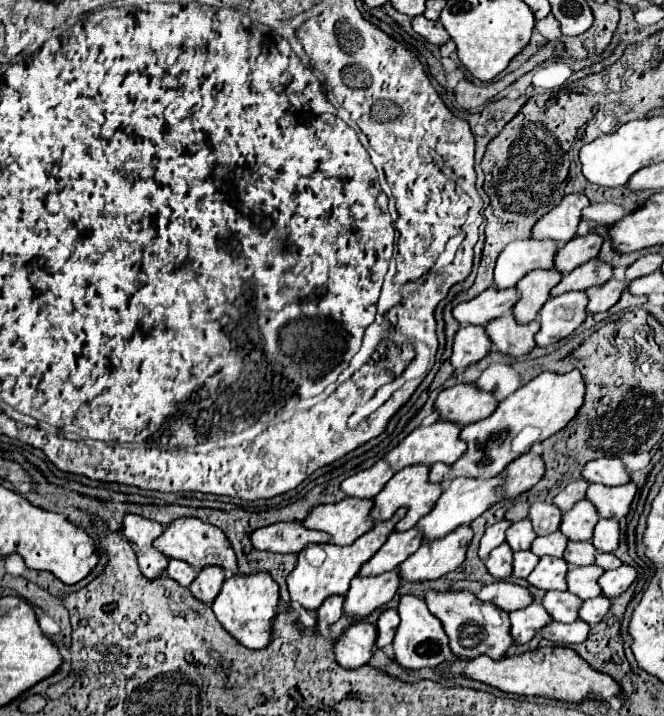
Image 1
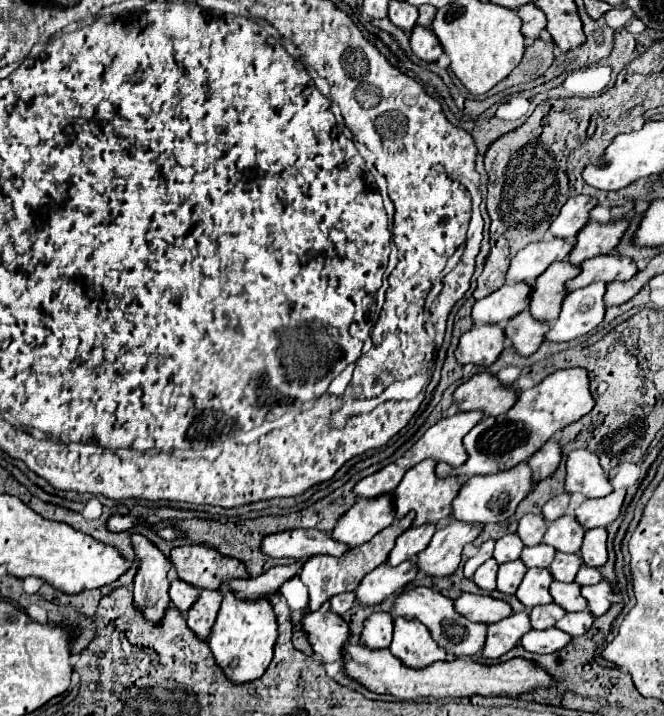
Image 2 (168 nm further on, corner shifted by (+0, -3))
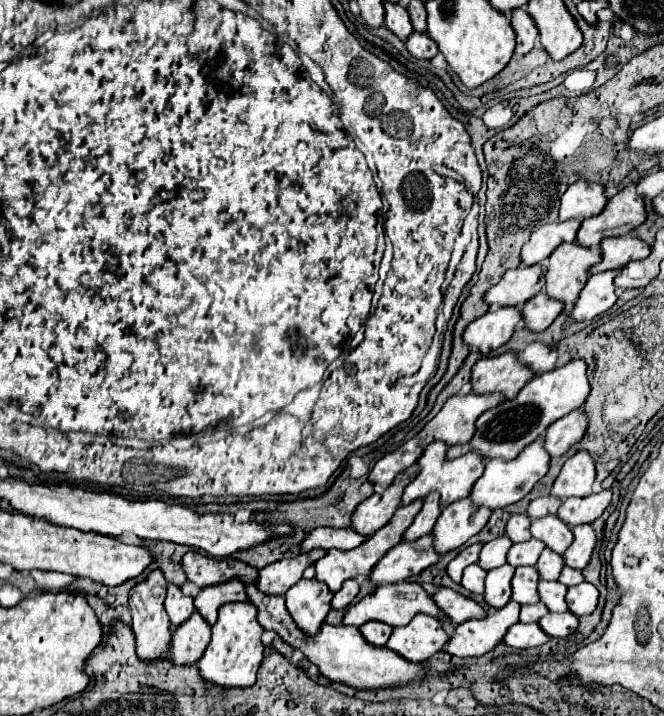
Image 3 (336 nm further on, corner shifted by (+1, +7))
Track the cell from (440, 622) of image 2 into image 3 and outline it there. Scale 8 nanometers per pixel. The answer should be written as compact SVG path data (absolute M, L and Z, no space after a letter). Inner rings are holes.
M400 582L400 584L380 584L376 586L376 590L372 590L368 596L364 596L358 604L350 606L344 614L342 624L346 626L356 626L360 628L364 622L384 622L390 624L392 628L396 626L406 626L416 614L430 614L440 618L440 610L436 608L436 604L432 602L432 598L424 592L424 588L416 582Z

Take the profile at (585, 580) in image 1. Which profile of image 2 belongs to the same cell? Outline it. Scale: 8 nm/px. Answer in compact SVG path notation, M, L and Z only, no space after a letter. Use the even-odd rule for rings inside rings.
M553 580L551 588L549 588L553 600L563 606L567 612L579 612L579 610L587 610L585 598L581 596L581 586L577 582L569 582L569 584L561 584L559 580Z

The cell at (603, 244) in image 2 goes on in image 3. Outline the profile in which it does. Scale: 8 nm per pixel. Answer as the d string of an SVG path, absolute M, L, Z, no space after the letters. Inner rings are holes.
M628 184L608 200L604 212L590 216L578 230L578 244L594 248L604 238L630 234L646 220L646 204L636 194L636 184Z

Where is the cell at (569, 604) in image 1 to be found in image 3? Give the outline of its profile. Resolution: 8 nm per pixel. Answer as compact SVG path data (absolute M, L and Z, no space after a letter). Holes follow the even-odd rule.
M542 602L530 604L530 606L522 606L520 622L538 622L544 614L548 614L548 608Z

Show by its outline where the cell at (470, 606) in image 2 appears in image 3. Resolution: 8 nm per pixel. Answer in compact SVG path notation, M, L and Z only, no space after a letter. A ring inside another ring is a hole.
M438 588L436 594L432 594L432 600L436 602L436 606L444 612L446 620L450 624L462 624L466 620L472 620L472 618L484 618L486 610L476 604L474 600L450 590L450 588Z

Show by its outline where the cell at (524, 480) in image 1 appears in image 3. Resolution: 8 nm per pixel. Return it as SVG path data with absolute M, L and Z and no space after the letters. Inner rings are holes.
M574 410L572 414L560 418L560 422L554 422L546 430L546 444L544 448L552 458L560 458L564 452L568 452L574 444L578 444L584 438L584 430L588 428L588 418L584 410Z

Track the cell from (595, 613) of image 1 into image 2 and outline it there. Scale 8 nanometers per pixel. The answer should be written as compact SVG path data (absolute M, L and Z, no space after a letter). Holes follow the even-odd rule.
M583 610L583 612L569 612L565 614L559 622L557 622L557 628L571 634L573 638L575 636L581 636L585 634L595 622L595 616L589 612L589 610Z

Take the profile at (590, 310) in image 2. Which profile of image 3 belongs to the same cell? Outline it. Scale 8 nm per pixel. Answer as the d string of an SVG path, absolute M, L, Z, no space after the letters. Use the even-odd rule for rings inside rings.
M606 270L600 274L592 274L586 282L586 286L580 292L580 298L576 300L574 308L570 310L570 316L578 322L592 320L598 314L606 312L608 308L614 306L616 302L616 288L614 288L614 278L618 270Z

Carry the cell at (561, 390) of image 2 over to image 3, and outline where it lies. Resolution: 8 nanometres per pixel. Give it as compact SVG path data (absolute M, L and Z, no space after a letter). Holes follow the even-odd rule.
M570 360L562 368L554 368L550 372L536 374L514 400L504 400L496 408L484 412L476 420L476 434L470 442L452 446L448 450L448 458L458 458L470 450L480 452L486 460L502 458L510 460L516 458L530 442L540 438L546 428L556 422L558 418L570 414L572 410L580 408L590 394L590 384L586 378L586 362L584 360Z

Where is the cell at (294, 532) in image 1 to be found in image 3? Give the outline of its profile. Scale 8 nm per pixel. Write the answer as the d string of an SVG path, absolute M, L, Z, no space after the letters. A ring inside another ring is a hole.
M316 528L302 542L302 552L310 552L314 548L352 550L360 546L364 540L368 540L368 536L362 536L352 528Z

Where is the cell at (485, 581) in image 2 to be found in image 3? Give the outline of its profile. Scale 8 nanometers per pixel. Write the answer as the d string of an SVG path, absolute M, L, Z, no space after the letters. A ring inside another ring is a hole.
M472 564L464 570L460 584L472 594L482 594L484 592L484 578L486 578L486 572L478 564Z

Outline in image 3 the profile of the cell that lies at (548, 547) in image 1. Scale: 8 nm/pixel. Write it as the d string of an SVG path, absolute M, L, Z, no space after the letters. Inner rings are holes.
M528 540L524 544L512 544L508 550L508 564L518 568L518 566L534 566L540 558L540 552L544 550L544 542L538 540Z

